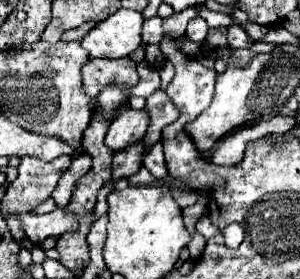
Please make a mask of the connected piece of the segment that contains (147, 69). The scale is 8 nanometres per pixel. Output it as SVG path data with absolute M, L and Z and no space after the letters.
M142 61L137 65L137 72L140 81L130 88L130 96L140 96L148 98L161 85L161 78L158 71L146 61Z

